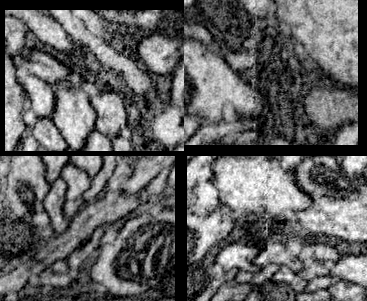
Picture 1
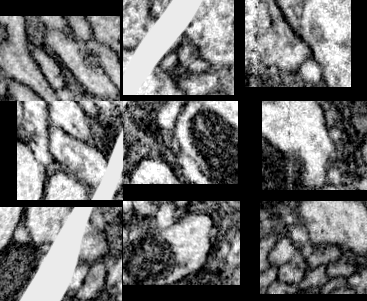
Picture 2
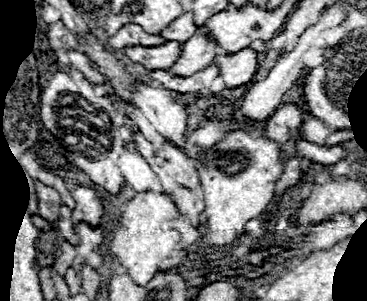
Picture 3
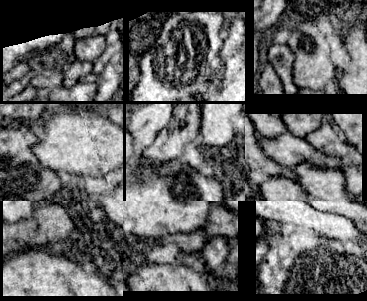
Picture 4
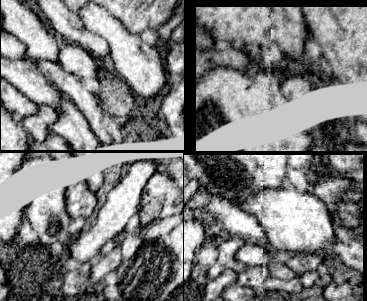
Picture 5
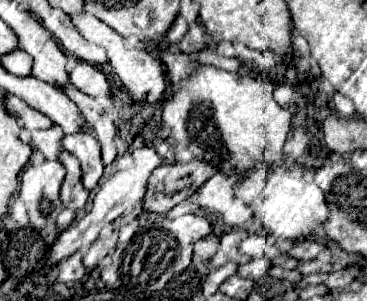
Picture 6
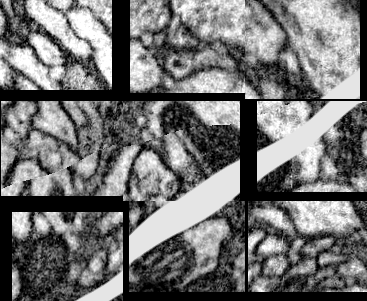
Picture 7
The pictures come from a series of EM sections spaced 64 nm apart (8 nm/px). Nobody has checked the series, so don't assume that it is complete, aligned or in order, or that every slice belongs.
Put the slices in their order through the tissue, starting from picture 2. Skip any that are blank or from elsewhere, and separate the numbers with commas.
2, 7, 5, 6, 4, 3, 1

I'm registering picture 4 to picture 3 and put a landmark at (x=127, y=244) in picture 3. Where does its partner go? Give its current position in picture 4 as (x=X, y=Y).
(x=76, y=132)

